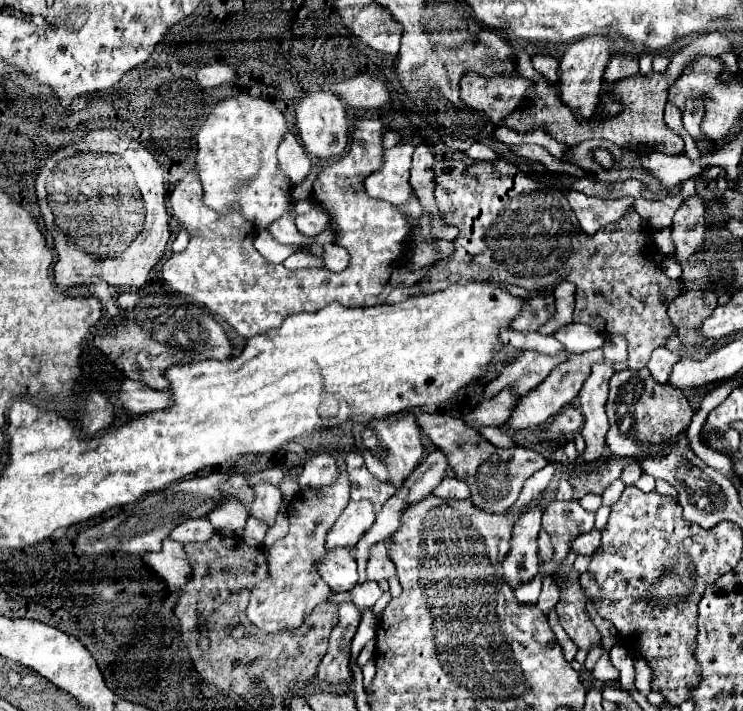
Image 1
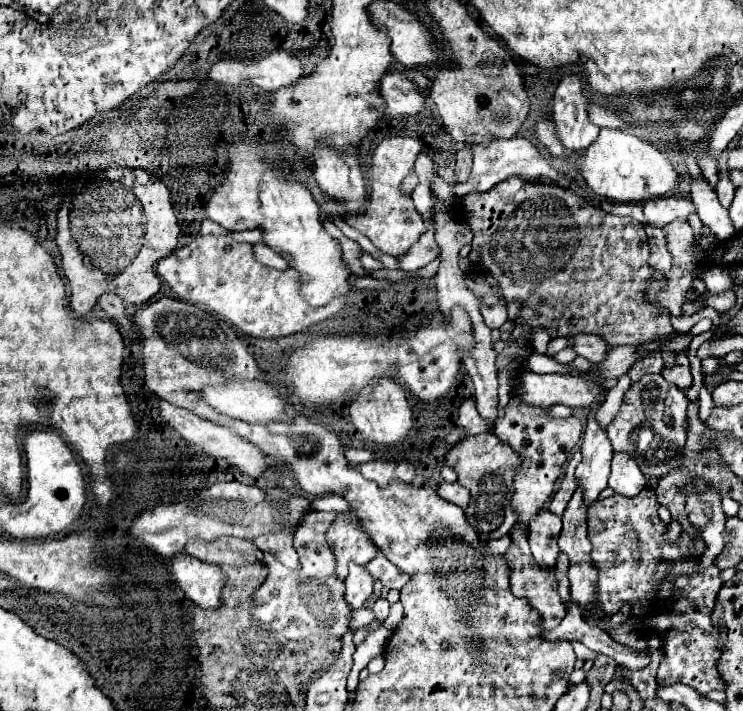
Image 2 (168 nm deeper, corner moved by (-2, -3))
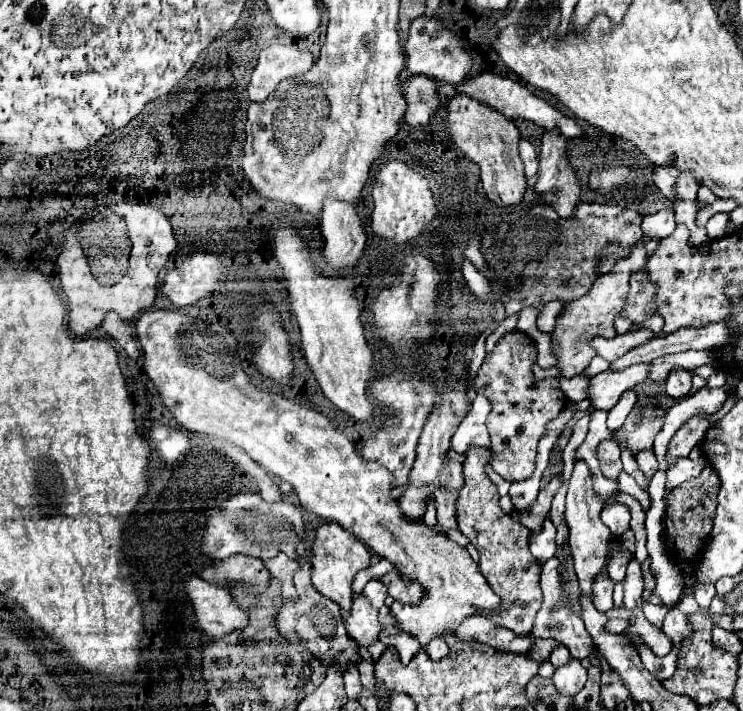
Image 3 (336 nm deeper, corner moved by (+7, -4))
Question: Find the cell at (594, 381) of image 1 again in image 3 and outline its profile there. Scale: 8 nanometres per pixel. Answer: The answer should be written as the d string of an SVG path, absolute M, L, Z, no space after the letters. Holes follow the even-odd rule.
M585 461L575 463L573 475L569 479L569 491L567 491L567 509L565 509L565 521L569 527L569 549L575 561L575 573L579 579L579 587L583 593L591 595L591 583L595 575L601 571L601 567L607 563L605 561L605 549L607 549L607 539L611 537L611 531L603 525L599 513L603 509L603 503L599 495L593 491L593 475L587 467Z

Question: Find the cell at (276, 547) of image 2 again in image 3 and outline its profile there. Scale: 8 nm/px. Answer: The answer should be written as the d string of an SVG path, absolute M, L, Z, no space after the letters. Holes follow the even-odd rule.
M279 553L279 555L271 557L271 559L265 559L263 563L271 571L271 575L281 579L283 599L293 599L297 595L295 593L295 585L293 585L293 573L295 573L297 563L293 563L293 559L289 559L285 553Z

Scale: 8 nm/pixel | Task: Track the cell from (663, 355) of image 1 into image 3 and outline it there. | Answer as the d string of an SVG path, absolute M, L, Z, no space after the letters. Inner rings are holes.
M683 367L671 369L671 375L667 375L665 391L669 397L675 397L675 399L685 397L691 391L691 373Z

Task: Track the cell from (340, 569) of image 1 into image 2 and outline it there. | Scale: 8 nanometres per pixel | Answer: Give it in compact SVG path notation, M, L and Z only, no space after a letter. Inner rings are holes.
M350 566L350 574L346 578L346 602L354 608L366 608L366 602L374 594L374 578L368 574L364 566Z

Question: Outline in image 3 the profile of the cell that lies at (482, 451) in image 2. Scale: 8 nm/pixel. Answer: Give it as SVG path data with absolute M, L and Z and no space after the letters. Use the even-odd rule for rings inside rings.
M469 447L465 453L465 463L463 463L463 487L459 491L459 499L457 499L457 523L461 533L465 533L469 537L469 541L479 549L481 559L479 559L479 569L483 571L485 579L491 583L493 591L503 599L503 609L499 614L492 615L491 621L499 627L507 627L519 635L525 635L533 629L535 623L535 615L543 603L543 593L539 587L539 575L541 575L541 563L529 553L527 547L527 537L529 537L529 529L523 527L521 523L515 523L501 507L499 507L499 493L497 493L497 485L493 485L493 481L487 477L485 473L485 465L491 461L491 451L483 449L483 447Z

